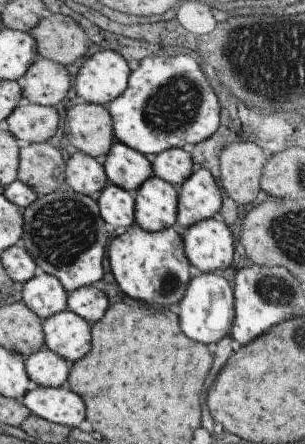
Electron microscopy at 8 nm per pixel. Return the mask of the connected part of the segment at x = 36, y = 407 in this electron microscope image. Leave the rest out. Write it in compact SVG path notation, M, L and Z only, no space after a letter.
M66 386L41 387L22 397L21 403L30 413L51 423L70 428L79 428L85 420L85 404L79 394Z

